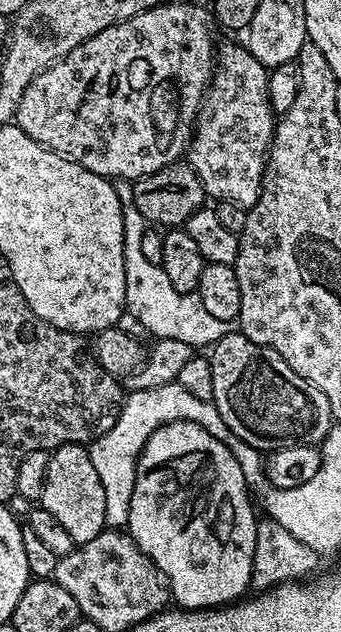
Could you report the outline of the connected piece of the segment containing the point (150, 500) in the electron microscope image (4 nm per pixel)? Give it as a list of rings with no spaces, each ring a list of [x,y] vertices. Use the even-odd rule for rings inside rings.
[[[170,422],[149,436],[139,454],[126,529],[163,575],[176,607],[213,610],[216,606],[238,602],[248,593],[259,527],[250,497],[245,476],[241,476],[241,464],[205,428],[192,422]]]

